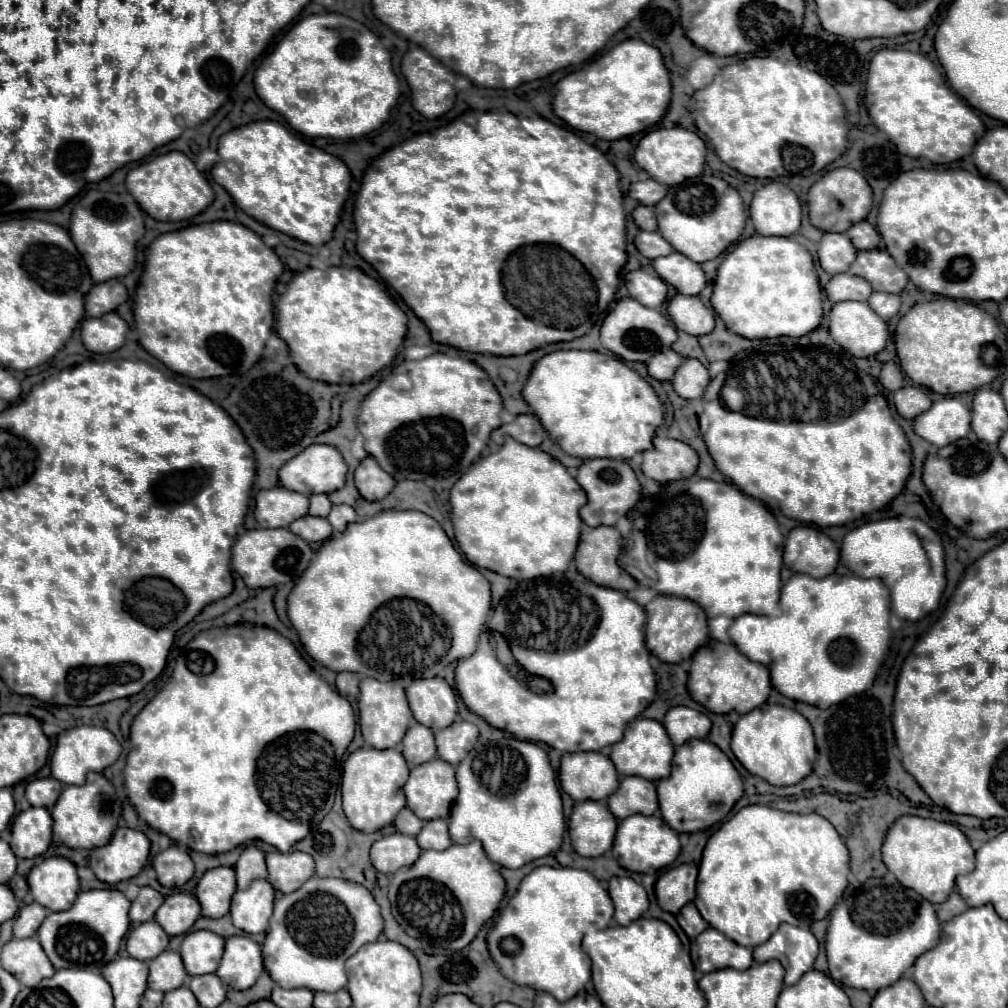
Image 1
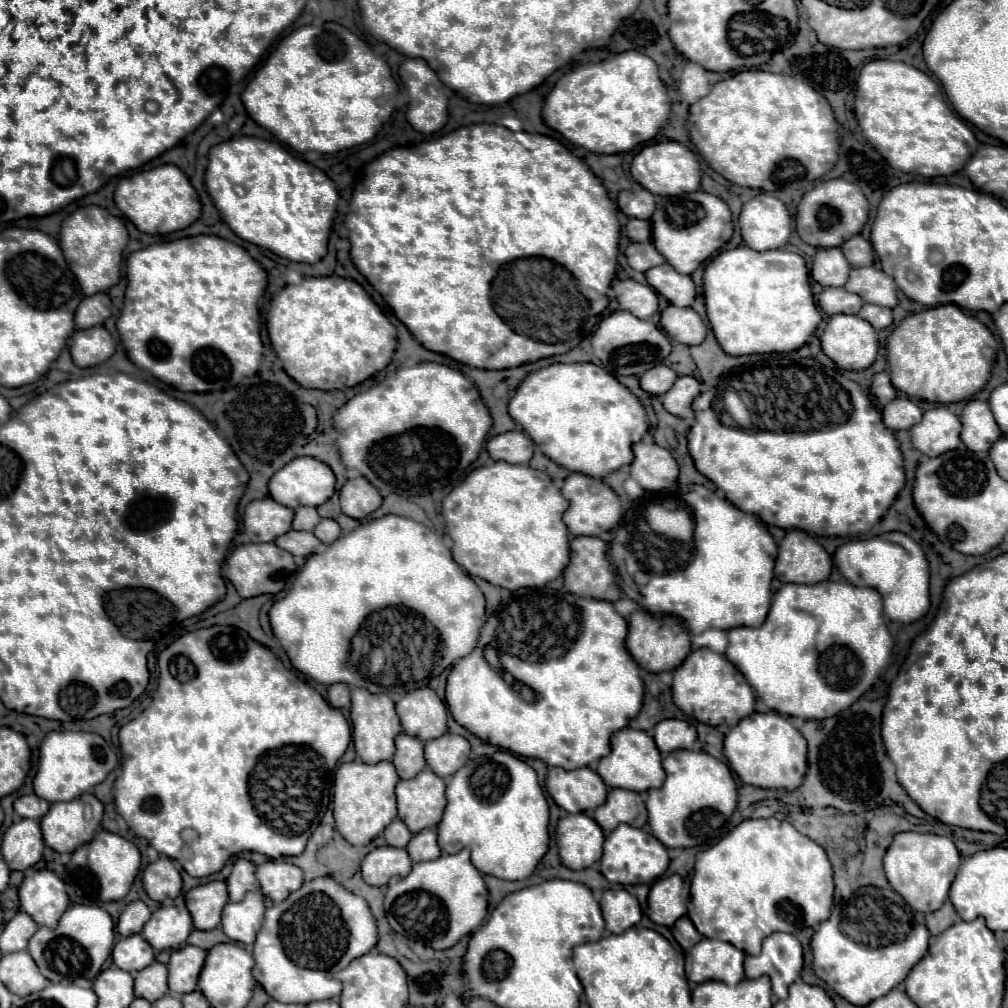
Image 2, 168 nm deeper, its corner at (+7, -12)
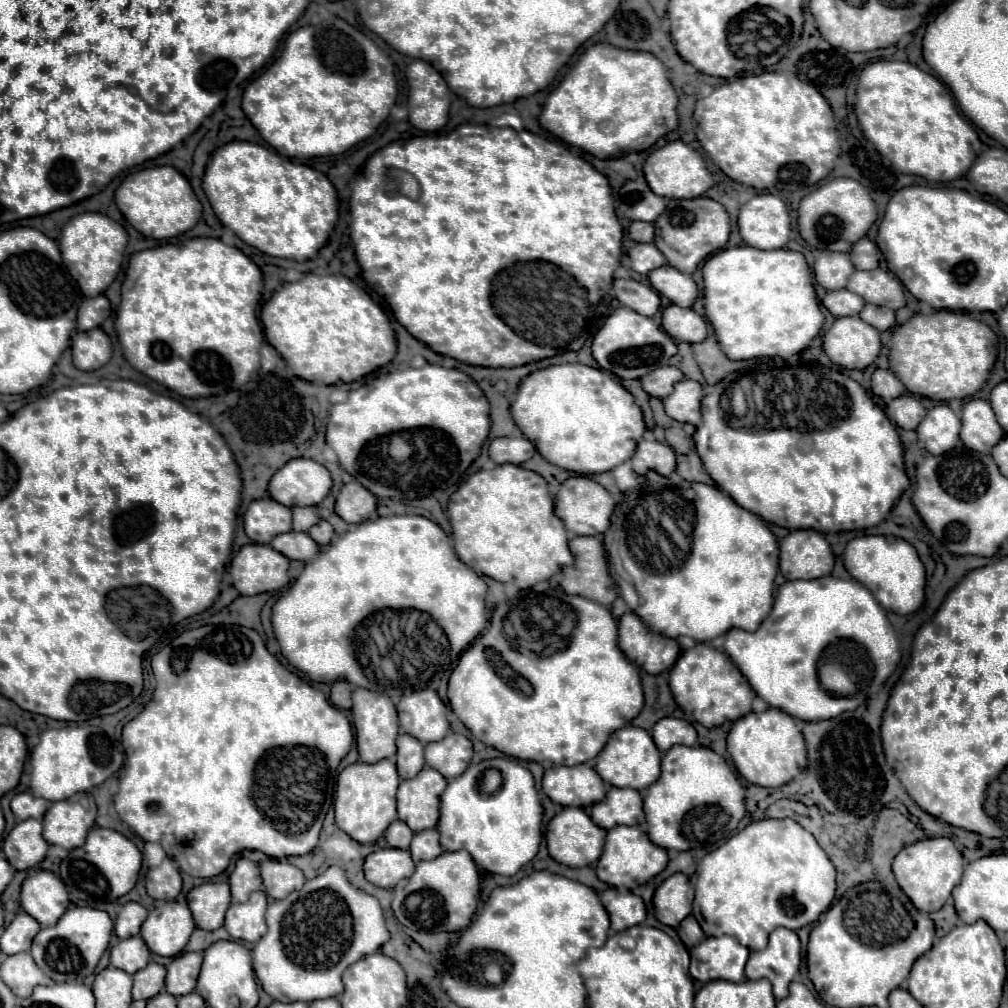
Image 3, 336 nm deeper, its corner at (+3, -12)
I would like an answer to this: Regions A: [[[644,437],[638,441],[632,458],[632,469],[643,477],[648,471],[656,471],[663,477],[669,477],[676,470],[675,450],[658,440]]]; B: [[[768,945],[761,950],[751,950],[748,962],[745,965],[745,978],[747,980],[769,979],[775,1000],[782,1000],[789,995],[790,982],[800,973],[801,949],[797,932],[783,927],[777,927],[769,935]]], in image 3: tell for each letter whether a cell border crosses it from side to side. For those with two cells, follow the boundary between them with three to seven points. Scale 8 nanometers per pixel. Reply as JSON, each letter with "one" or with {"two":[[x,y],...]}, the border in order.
{"A":"one","B":"one"}

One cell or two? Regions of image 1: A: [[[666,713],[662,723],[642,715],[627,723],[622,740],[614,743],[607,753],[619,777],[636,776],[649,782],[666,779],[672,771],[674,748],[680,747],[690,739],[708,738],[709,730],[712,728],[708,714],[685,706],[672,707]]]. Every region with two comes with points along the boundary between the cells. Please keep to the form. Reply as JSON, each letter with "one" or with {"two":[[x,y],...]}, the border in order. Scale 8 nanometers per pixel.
{"A":{"two":[[661,724],[664,726],[665,734],[674,747]]}}

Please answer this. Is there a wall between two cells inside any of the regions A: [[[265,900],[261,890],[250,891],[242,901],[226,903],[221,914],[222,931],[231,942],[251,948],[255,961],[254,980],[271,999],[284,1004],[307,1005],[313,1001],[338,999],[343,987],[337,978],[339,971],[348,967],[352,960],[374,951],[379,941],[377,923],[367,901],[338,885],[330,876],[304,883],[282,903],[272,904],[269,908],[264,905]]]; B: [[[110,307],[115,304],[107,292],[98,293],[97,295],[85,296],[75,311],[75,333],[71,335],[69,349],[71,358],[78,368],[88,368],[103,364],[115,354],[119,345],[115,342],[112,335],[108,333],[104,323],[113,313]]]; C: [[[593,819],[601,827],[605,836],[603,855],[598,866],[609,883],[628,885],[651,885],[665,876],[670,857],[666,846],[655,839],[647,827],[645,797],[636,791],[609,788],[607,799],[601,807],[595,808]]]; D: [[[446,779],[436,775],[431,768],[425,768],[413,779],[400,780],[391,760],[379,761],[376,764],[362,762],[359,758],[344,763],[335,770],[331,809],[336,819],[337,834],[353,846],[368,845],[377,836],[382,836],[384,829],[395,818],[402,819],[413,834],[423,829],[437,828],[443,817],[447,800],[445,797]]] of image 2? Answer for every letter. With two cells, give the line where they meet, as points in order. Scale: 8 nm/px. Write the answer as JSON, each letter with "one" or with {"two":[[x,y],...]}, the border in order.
{"A":{"two":[[267,908],[264,911],[262,923],[251,947]]},"B":{"two":[[103,324],[89,327],[76,329]]},"C":{"two":[[645,828],[621,823],[606,835]]},"D":{"two":[[401,780],[394,788],[397,817]]}}

